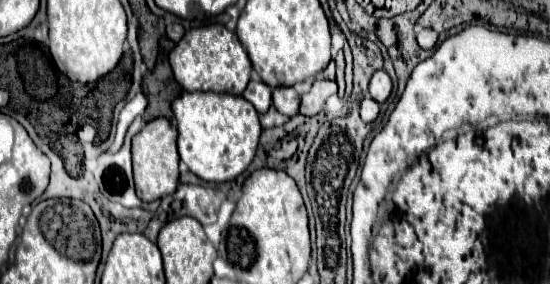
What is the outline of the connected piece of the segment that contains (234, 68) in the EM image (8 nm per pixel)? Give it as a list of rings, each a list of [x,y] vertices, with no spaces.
[[[214,23],[188,31],[180,43],[170,51],[170,65],[174,79],[184,87],[184,91],[212,91],[242,95],[250,81],[252,63],[236,33],[228,31],[224,25]]]

